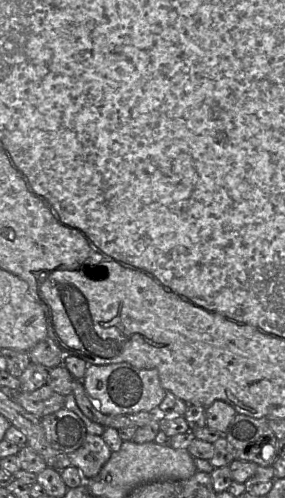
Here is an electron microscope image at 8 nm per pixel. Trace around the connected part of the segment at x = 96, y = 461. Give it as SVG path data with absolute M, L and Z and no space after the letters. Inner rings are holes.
M87 434L81 447L73 453L57 454L55 468L72 467L79 470L83 482L93 479L108 462L111 451L101 436Z

